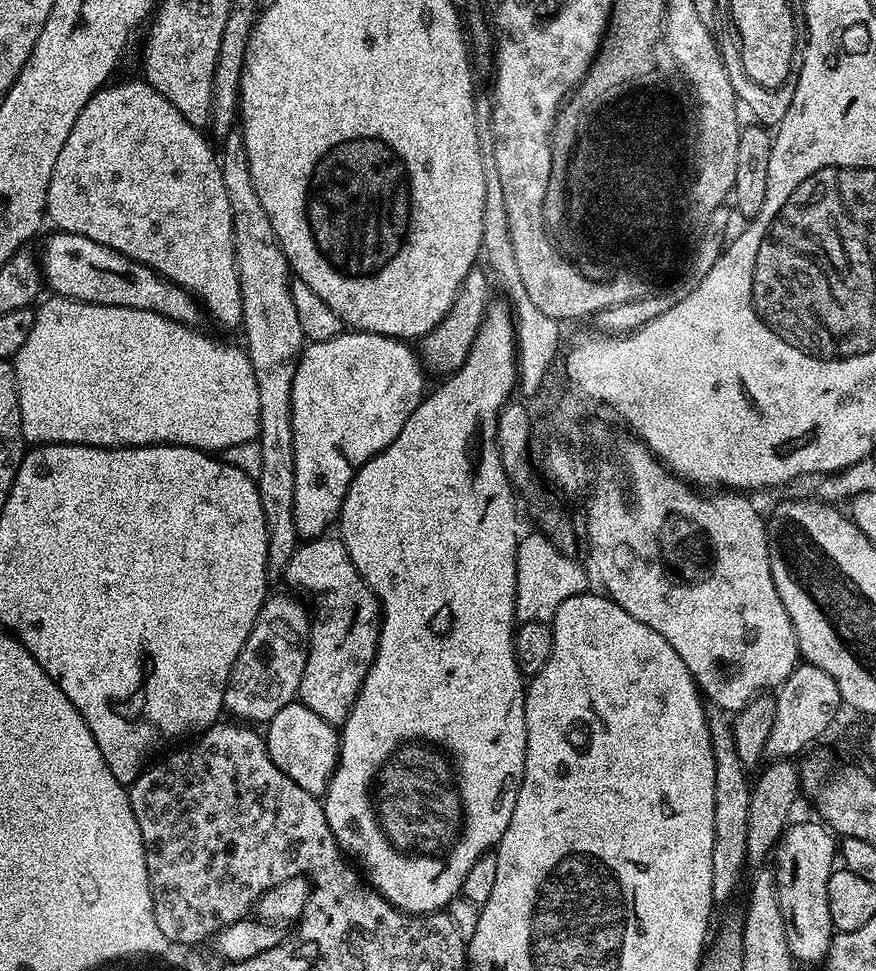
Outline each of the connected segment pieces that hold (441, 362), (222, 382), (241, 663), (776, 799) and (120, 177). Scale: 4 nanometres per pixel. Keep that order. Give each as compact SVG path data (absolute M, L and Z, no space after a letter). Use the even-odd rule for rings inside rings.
M483 267L471 268L458 290L455 302L452 303L450 310L442 318L442 322L438 322L438 326L434 326L434 330L430 330L425 336L419 337L418 355L420 363L429 373L437 372L440 378L447 378L466 362L470 346L474 346L474 338L478 336L484 315L488 313L490 303L488 282L490 283L490 276Z
M49 295L49 300L41 308L35 309L36 318L34 320L34 330L30 330L30 338L26 338L26 346L18 350L14 358L16 365L16 381L18 382L18 410L22 410L22 434L24 443L28 446L38 444L85 444L95 448L145 448L147 444L181 444L187 448L199 448L201 452L209 454L220 454L223 448L236 448L239 444L248 444L257 439L260 435L260 411L258 410L258 382L254 382L254 366L250 362L247 351L243 347L231 348L228 344L219 344L216 340L211 340L208 336L203 336L190 324L183 324L177 320L168 320L162 314L151 312L150 310L134 310L126 306L102 306L101 304L91 304L81 300L71 300L68 296Z
M269 595L230 670L224 707L227 715L237 716L232 717L237 721L270 721L282 706L297 699L308 657L310 612L292 596Z
M791 759L772 760L765 763L763 768L764 773L757 780L755 777L752 784L750 819L746 822L746 862L752 870L765 867L767 860L764 859L767 856L769 859L770 853L779 844L785 828L793 819L791 816L796 808L796 799L802 796L800 769Z
M143 79L128 80L125 84L116 83L109 83L95 92L90 102L86 102L82 114L78 114L78 122L74 122L70 130L70 138L66 138L66 146L62 146L62 154L58 154L58 162L54 162L54 174L50 178L48 187L47 219L51 223L53 220L56 223L55 227L61 232L73 232L79 236L85 236L110 250L126 254L131 260L150 266L159 276L165 276L170 282L192 293L202 305L203 311L207 315L209 312L222 327L232 328L235 324L237 327L243 321L244 315L240 279L236 269L236 251L232 241L234 222L230 218L230 198L226 198L226 186L222 183L222 170L217 153L214 148L212 152L211 146L208 145L209 137L201 129L186 122L186 118L182 118L180 111Z

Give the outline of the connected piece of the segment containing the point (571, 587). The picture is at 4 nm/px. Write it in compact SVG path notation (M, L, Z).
M542 532L537 534L530 534L526 537L524 535L519 539L516 545L515 554L515 616L519 625L526 622L551 623L554 614L558 612L558 607L562 606L568 598L577 596L578 594L587 591L590 584L588 584L588 576L590 580L589 571L585 570L567 553L562 553L552 544Z

